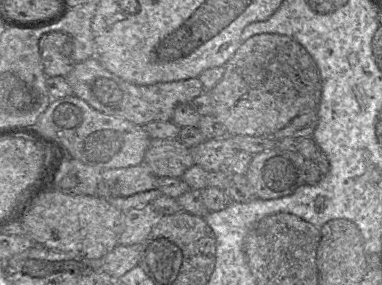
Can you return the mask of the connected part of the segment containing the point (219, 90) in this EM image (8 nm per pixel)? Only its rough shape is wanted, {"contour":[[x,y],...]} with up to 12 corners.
{"contour":[[244,41],[208,94],[227,136],[271,137],[316,111],[299,43]]}

